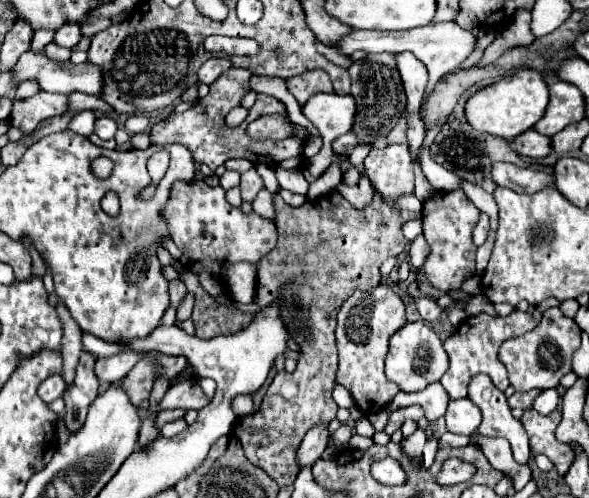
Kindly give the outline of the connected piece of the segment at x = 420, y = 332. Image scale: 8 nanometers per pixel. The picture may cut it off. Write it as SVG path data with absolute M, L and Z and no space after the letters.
M425 322L405 324L397 334L393 334L389 354L385 360L385 372L403 392L419 392L425 386L439 382L447 366L449 364L447 364L447 354L443 350L443 344L439 336Z

